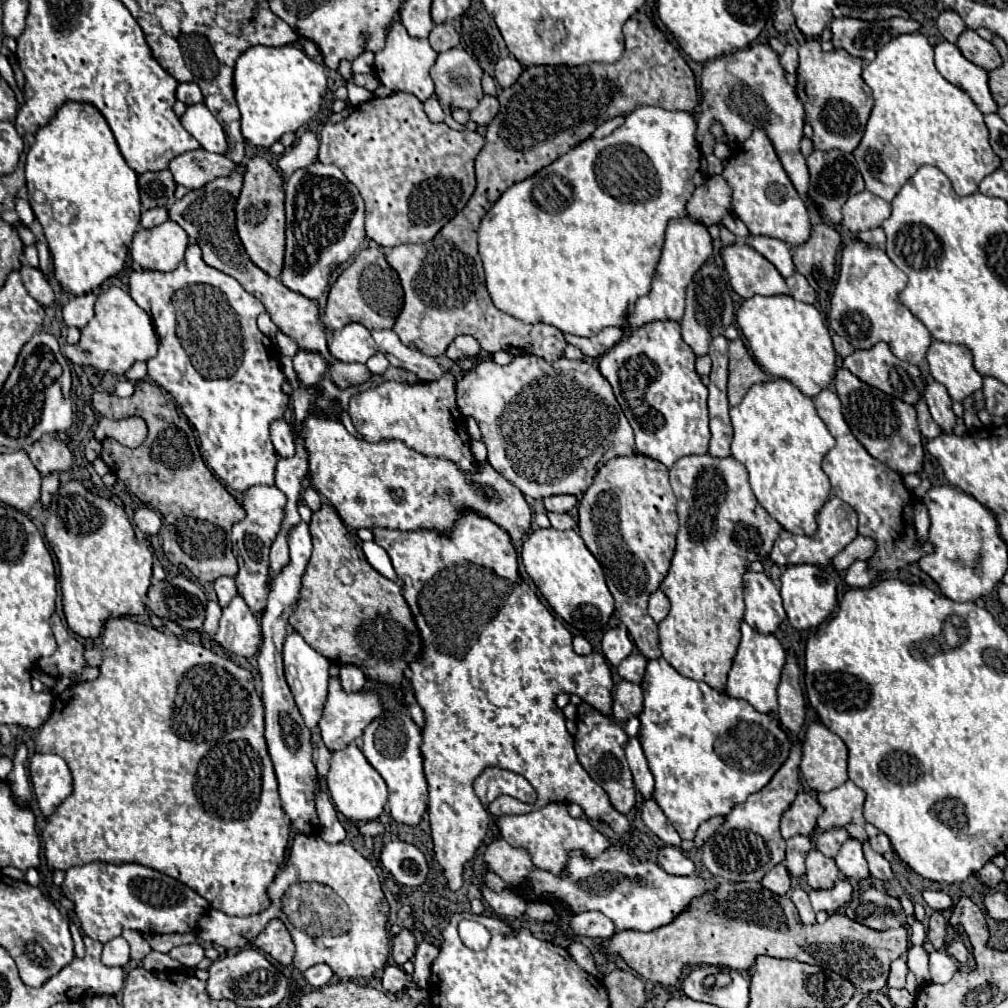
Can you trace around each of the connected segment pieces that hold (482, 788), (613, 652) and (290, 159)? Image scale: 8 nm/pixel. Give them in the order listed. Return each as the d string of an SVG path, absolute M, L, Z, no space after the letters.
M487 767L475 779L475 793L481 795L481 803L495 801L495 795L511 795L523 803L535 801L535 789L525 777L497 767Z
M617 625L617 627L607 629L601 639L601 645L603 645L605 659L615 667L633 651L633 641L629 639L625 625Z
M313 131L301 133L299 139L293 143L293 147L285 151L277 161L277 167L281 169L281 179L287 181L293 175L293 171L309 167L315 161L317 149L319 149L317 135Z

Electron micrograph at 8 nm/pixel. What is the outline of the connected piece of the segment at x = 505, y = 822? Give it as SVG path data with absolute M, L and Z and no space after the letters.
M549 803L543 809L531 811L527 815L499 817L497 827L507 843L517 845L517 847L525 847L531 853L535 867L553 871L555 875L559 875L563 871L567 853L571 849L583 849L589 857L597 857L609 847L607 837L603 837L595 827L591 827L591 823L587 819L571 817L565 803Z

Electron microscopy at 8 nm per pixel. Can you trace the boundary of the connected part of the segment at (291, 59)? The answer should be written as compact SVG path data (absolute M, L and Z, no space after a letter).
M285 45L285 47L249 47L235 65L235 77L233 77L233 89L235 99L241 111L241 133L243 137L255 145L255 147L271 147L283 133L297 131L301 125L305 125L321 107L323 91L327 89L327 73L325 67L305 55L303 49L297 45Z

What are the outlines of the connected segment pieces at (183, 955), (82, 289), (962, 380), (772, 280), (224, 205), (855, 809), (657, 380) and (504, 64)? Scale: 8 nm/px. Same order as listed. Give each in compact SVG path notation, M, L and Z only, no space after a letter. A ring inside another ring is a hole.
M189 943L189 945L179 945L169 951L173 959L177 959L185 967L197 967L203 961L203 947L199 943Z
M69 101L57 111L57 115L53 117L49 125L37 131L35 143L27 153L25 177L27 177L29 201L39 223L43 225L43 233L55 263L55 279L59 281L63 291L71 295L87 295L91 291L97 291L109 277L123 271L133 233L137 231L137 225L141 219L137 173L123 159L105 117L93 105ZM33 191L41 191L45 195L45 203L51 203L53 199L67 199L75 203L79 207L77 219L71 225L57 223L51 211L43 203L37 203L33 199Z
M933 341L927 351L927 363L933 379L943 383L955 401L963 401L981 389L983 377L973 367L973 355L965 345Z
M735 243L731 247L725 247L723 265L729 275L729 283L731 283L733 291L737 295L741 295L743 299L749 299L753 295L789 295L789 287L787 287L783 275L765 257L761 257L757 251L753 251L753 247L749 247L747 243Z
M233 171L233 175L229 177L213 179L205 187L189 191L183 199L175 201L169 207L169 219L179 223L185 229L185 233L193 241L197 241L197 245L203 249L203 261L207 265L219 271L225 271L227 275L233 275L245 287L245 291L255 295L265 305L267 313L271 315L279 331L293 337L301 349L319 351L327 361L333 361L333 355L329 353L325 343L325 333L319 325L321 321L319 321L317 303L311 299L305 299L305 295L297 295L295 291L289 291L279 279L267 275L249 259L235 227L235 203L241 189L243 189L243 177L237 175L237 171Z
M845 781L837 789L819 793L819 803L825 809L819 823L821 831L829 831L833 827L845 827L845 831L859 839L867 841L865 833L865 817L863 817L863 801L865 791L859 789L853 781Z
M671 319L641 325L599 359L599 371L611 383L613 393L635 431L637 453L661 461L665 467L671 467L685 455L705 455L709 447L711 433L707 417L707 387L701 383L701 377L695 371L695 359L697 355L681 337L681 325Z
M513 55L503 57L503 59L499 59L497 65L495 65L495 81L497 81L501 87L511 87L511 85L519 79L521 71L523 71L523 65L521 65Z

